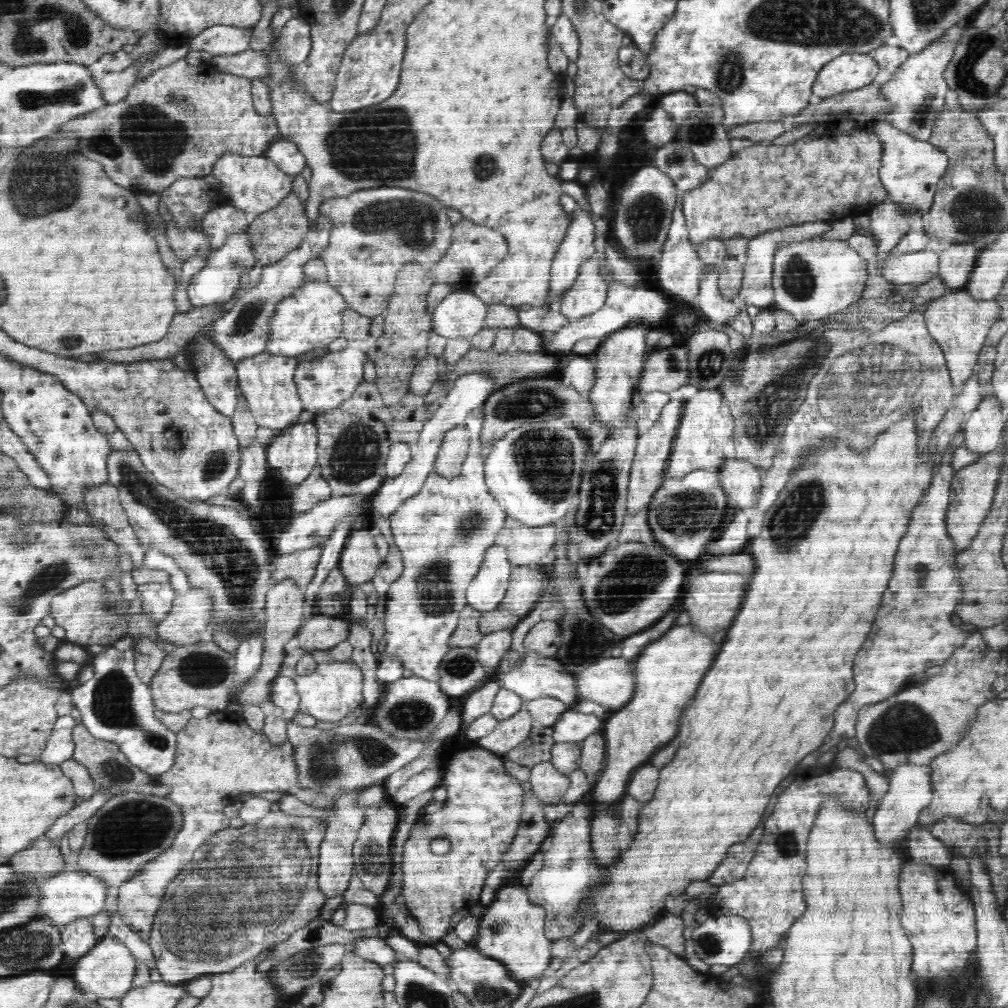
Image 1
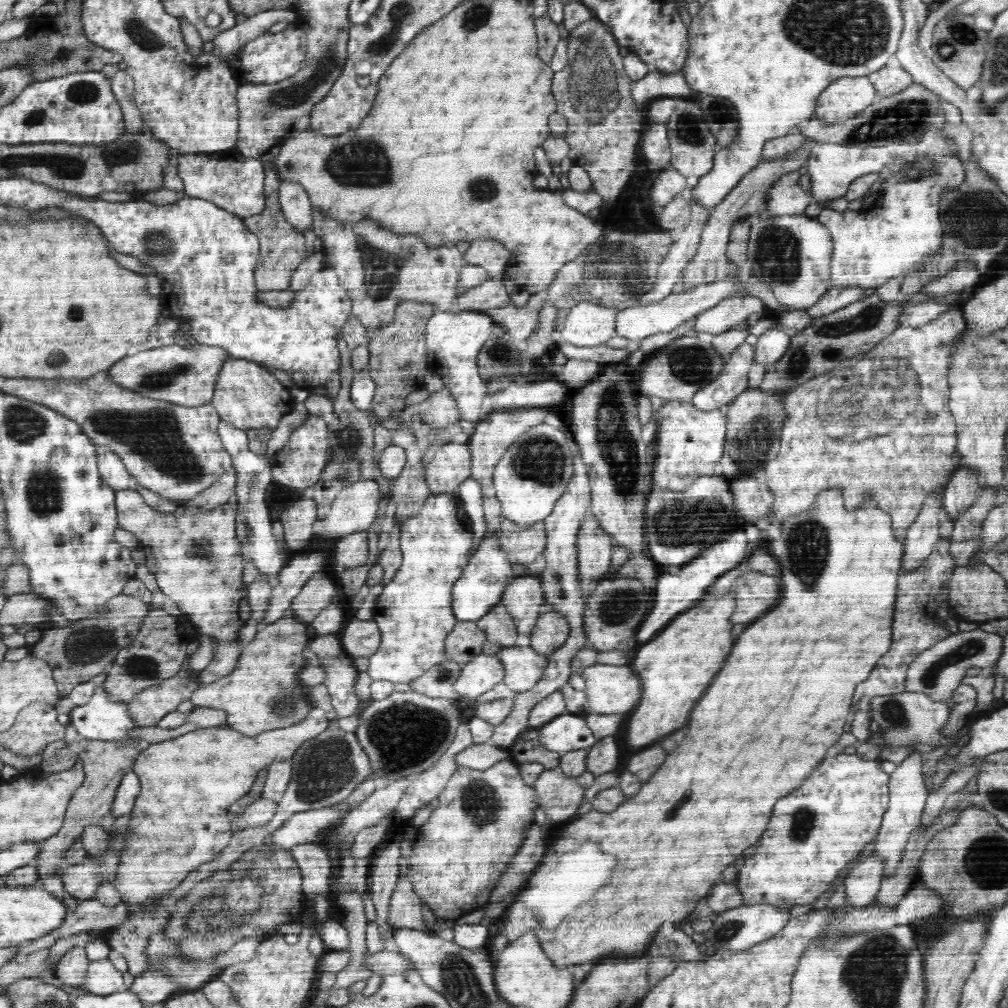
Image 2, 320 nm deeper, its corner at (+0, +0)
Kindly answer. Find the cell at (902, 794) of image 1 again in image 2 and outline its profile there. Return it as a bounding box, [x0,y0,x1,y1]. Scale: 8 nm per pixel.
[843,852,884,908]

